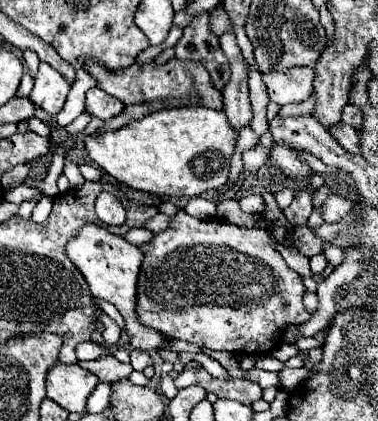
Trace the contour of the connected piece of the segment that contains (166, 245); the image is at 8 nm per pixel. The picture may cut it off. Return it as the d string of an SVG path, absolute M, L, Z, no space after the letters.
M181 209L171 217L165 231L153 235L153 239L139 245L139 249L145 259L137 279L137 319L141 325L159 331L163 337L183 339L235 355L263 355L277 345L285 325L301 325L311 317L301 301L307 291L301 275L289 269L281 253L273 247L269 229L243 229L223 219L199 221Z

